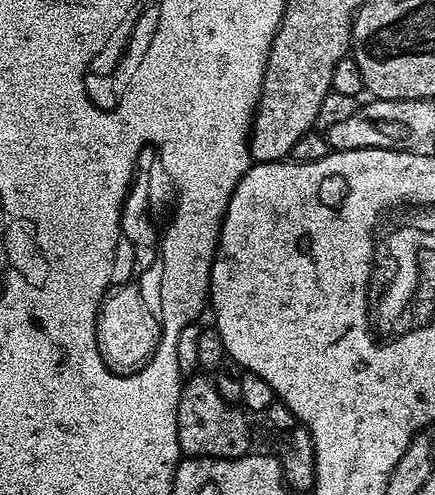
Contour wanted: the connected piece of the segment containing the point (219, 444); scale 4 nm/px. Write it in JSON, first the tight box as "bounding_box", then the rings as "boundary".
{"bounding_box":[178,375,251,461],"boundary":[[[206,375],[185,378],[178,400],[178,448],[186,457],[215,457],[227,461],[247,456],[251,452],[247,414],[237,404],[229,405],[209,379]]]}

